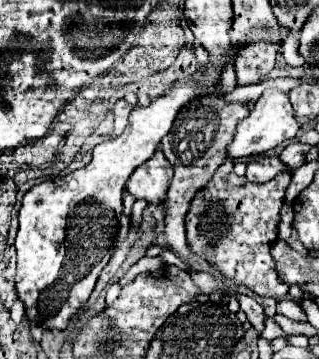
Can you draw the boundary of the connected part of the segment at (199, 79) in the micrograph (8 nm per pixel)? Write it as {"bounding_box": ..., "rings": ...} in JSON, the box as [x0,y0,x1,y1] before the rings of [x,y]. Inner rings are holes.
{"bounding_box":[16,28,272,330],"rings":[[[252,28],[242,44],[230,46],[228,54],[214,58],[204,70],[174,82],[168,92],[154,98],[150,106],[134,106],[126,130],[114,140],[94,146],[92,160],[84,168],[32,186],[24,194],[16,236],[16,294],[26,308],[30,324],[44,326],[46,330],[66,330],[70,318],[88,302],[102,268],[112,256],[122,216],[122,192],[128,176],[156,152],[178,112],[190,104],[190,100],[196,100],[202,92],[214,92],[226,62],[234,60],[238,50],[248,42],[270,40],[272,32],[272,28]]]}

